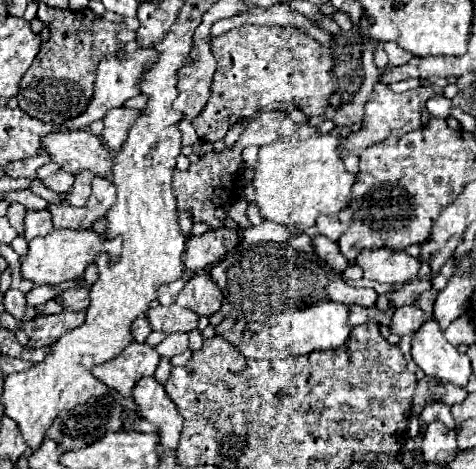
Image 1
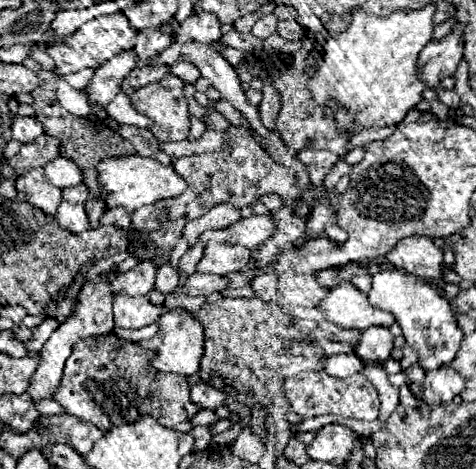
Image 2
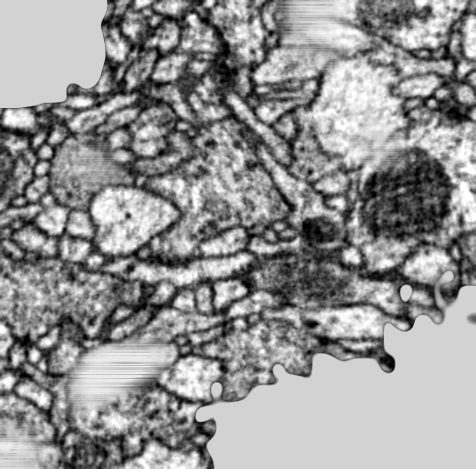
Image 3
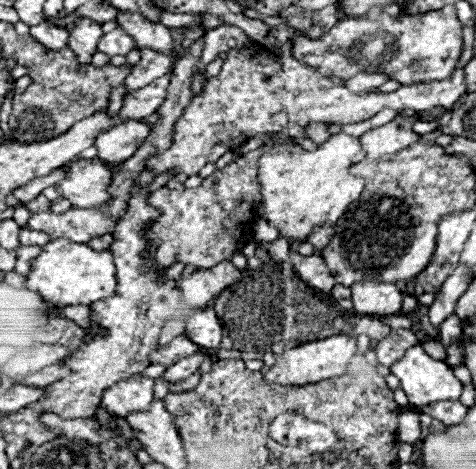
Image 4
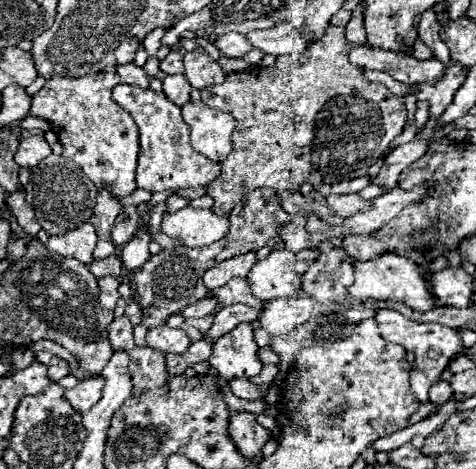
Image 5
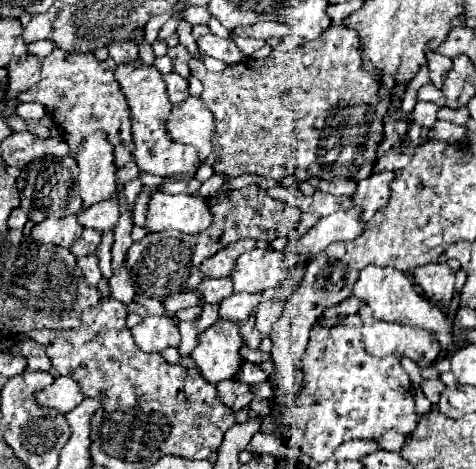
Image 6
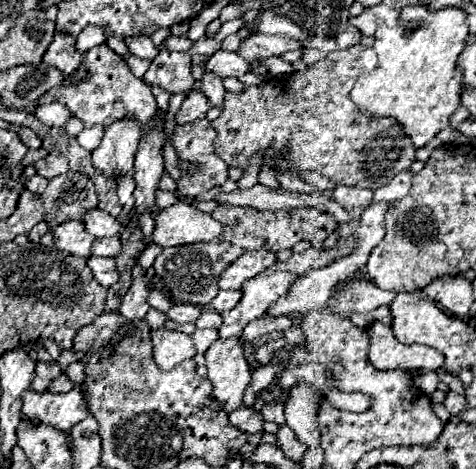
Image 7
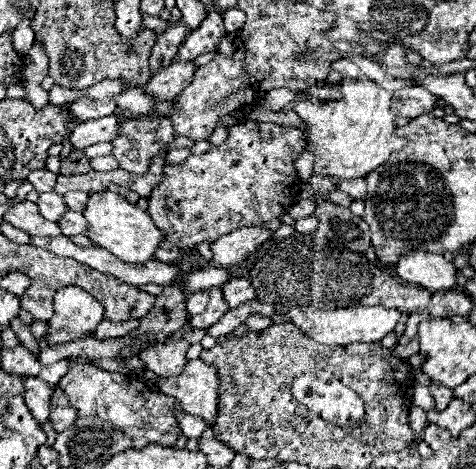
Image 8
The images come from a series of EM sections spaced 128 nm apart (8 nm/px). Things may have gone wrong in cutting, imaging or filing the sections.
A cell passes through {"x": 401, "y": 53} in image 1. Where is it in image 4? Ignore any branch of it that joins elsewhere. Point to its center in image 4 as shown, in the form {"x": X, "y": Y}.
{"x": 360, "y": 83}

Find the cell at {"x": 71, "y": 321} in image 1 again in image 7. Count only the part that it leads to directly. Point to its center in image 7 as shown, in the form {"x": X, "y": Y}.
{"x": 61, "y": 385}

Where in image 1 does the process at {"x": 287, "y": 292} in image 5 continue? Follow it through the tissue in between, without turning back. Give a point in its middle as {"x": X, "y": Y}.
{"x": 200, "y": 294}

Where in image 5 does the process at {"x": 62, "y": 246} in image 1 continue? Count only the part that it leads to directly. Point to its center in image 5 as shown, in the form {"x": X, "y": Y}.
{"x": 197, "y": 227}

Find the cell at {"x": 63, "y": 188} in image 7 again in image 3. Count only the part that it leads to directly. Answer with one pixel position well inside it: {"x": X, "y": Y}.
{"x": 31, "y": 296}

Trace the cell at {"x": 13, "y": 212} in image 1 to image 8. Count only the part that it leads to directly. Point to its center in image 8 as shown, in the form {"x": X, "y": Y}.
{"x": 43, "y": 180}

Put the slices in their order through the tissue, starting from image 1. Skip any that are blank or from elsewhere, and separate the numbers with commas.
1, 4, 8, 3, 2, 7, 6, 5

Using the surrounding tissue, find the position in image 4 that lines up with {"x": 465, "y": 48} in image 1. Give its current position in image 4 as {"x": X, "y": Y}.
{"x": 462, "y": 74}

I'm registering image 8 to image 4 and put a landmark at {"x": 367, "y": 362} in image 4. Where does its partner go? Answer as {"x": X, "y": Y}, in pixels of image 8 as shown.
{"x": 400, "y": 331}

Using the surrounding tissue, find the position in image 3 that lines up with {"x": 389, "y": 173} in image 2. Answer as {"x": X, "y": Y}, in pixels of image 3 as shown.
{"x": 402, "y": 171}

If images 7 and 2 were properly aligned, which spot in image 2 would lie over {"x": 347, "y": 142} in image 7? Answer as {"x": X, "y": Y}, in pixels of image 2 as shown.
{"x": 322, "y": 104}

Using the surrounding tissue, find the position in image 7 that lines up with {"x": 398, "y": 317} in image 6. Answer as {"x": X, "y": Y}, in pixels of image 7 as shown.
{"x": 420, "y": 332}

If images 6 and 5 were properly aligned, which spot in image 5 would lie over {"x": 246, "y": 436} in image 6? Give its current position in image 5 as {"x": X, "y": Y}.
{"x": 264, "y": 438}

